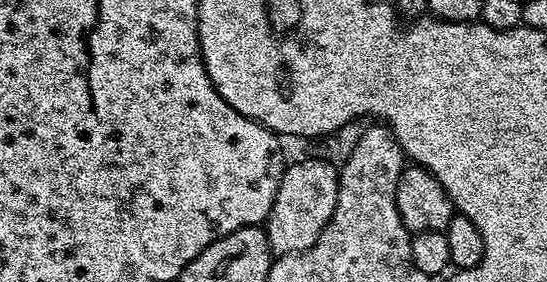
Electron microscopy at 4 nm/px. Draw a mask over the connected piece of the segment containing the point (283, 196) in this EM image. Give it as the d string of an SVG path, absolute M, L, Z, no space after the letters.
M298 161L285 166L276 199L264 222L270 251L275 258L308 251L308 247L320 239L324 227L332 219L332 211L336 211L338 175L339 170L326 161Z

